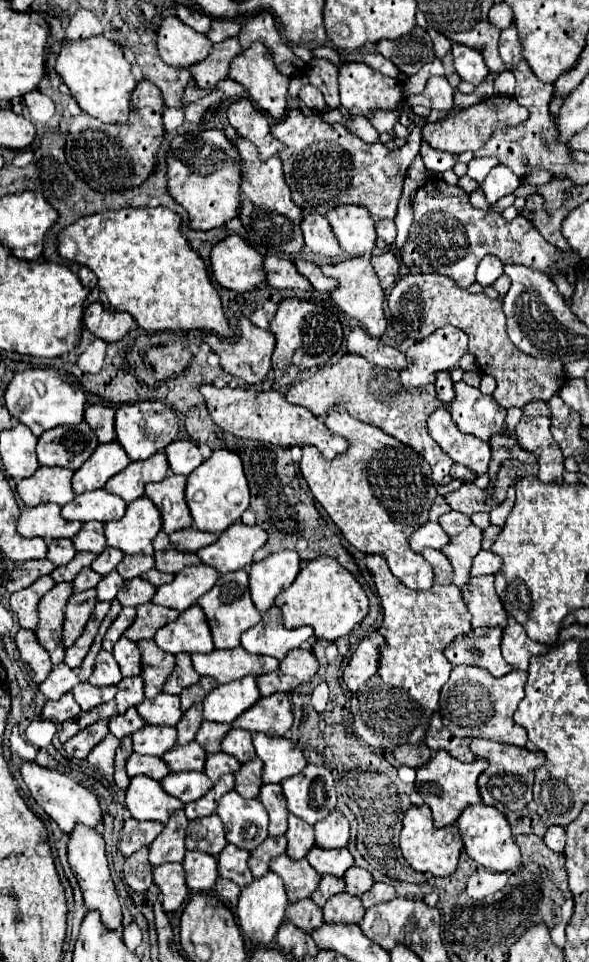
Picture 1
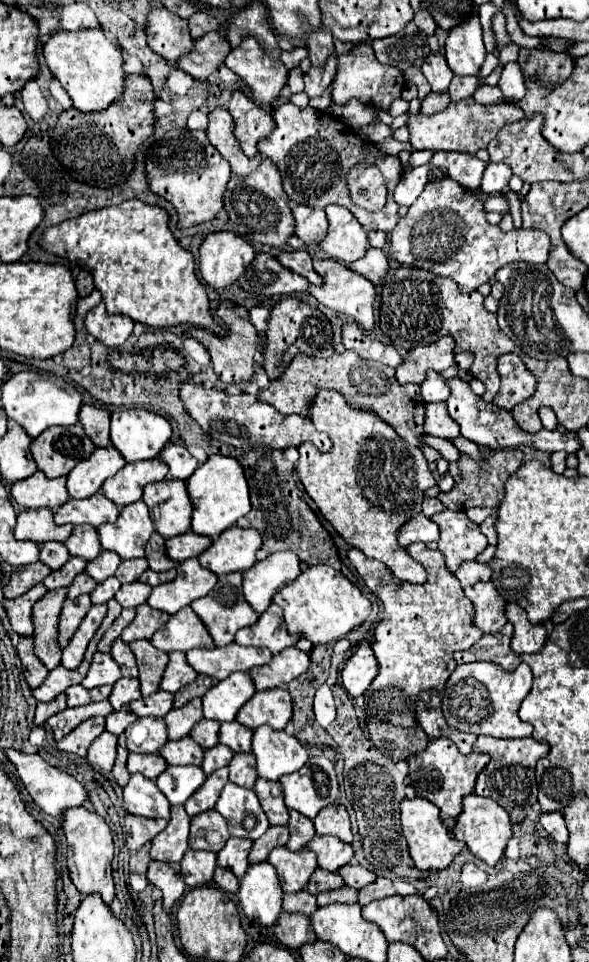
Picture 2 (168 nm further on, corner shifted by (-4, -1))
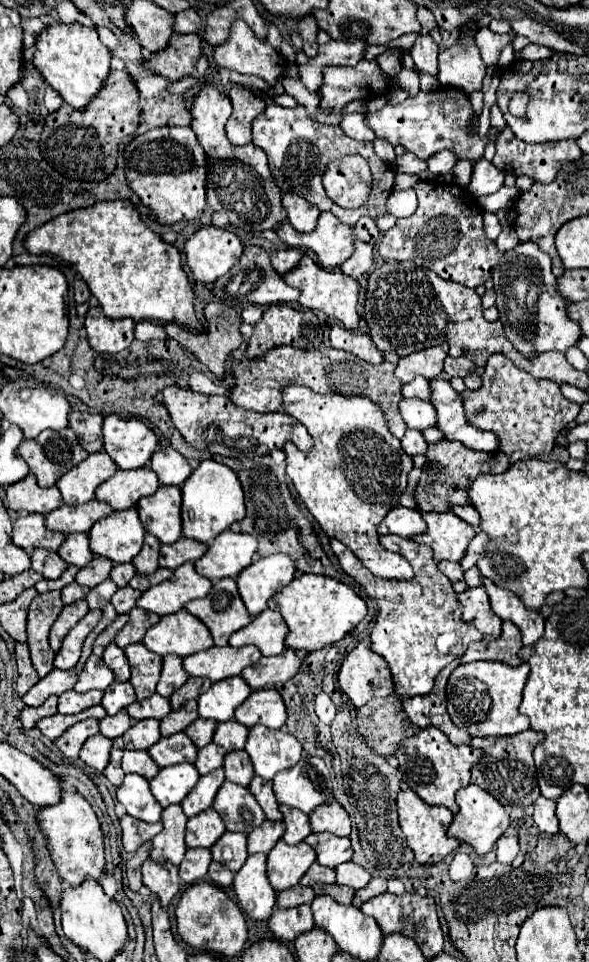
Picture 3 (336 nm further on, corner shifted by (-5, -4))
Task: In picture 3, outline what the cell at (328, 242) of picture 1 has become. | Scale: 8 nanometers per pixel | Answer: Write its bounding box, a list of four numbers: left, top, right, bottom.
[283,193,319,233]

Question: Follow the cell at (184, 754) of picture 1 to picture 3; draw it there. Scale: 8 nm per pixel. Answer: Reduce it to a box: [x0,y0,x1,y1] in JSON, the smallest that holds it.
[147,733,197,767]

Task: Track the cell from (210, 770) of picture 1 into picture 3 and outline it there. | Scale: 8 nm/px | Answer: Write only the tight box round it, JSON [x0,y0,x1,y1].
[195,743,225,775]

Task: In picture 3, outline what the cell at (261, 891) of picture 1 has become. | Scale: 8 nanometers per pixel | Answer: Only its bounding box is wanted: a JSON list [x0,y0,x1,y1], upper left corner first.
[233,855,277,921]

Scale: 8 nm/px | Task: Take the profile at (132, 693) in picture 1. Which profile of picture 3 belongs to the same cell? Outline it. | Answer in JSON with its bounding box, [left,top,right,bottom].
[101,681,135,715]

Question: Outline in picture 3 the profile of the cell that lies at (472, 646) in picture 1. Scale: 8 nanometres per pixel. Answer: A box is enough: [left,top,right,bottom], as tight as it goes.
[461,621,523,665]

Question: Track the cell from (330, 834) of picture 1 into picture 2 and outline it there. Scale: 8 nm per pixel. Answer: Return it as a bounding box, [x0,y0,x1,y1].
[314,804,352,842]

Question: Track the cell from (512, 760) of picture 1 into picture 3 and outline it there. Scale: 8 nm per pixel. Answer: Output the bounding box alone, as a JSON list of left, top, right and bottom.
[471,729,543,807]

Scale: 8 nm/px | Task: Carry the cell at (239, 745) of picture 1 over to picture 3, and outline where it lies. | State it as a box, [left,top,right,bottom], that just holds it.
[213,719,249,751]

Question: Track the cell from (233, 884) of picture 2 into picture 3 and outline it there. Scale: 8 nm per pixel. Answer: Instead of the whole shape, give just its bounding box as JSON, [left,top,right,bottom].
[209,863,233,887]

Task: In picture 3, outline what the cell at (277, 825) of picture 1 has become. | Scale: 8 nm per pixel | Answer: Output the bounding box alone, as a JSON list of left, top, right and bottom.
[249,775,283,821]

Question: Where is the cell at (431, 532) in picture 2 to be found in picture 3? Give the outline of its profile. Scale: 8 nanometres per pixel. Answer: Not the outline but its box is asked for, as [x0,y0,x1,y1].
[377,505,425,539]

